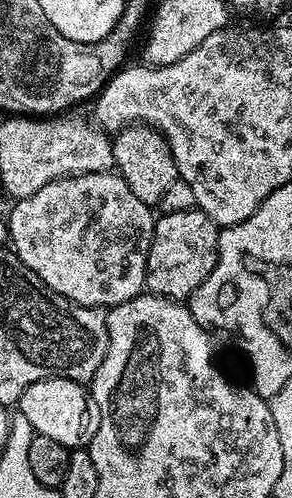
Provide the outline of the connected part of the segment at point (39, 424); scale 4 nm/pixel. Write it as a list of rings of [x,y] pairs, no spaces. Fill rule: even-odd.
[[[48,377],[39,379],[39,383],[31,383],[31,387],[23,391],[19,413],[31,423],[36,436],[55,439],[55,443],[63,443],[70,451],[89,446],[97,430],[97,404],[92,392],[82,382],[62,377]]]

